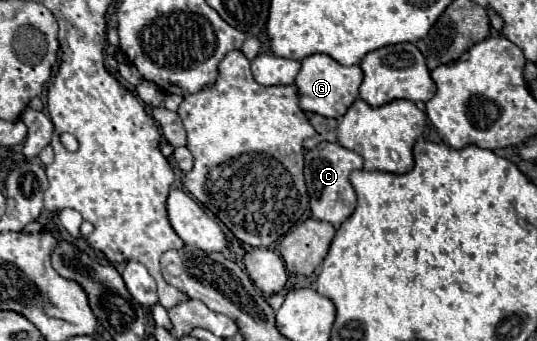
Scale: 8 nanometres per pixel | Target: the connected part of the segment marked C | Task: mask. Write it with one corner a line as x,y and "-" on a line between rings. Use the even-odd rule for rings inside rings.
321,142
313,150
305,152
305,182
309,188
313,218
331,222
335,228
339,228
353,214
355,190
349,182
349,174
359,168
363,168
361,154
343,148
337,142

